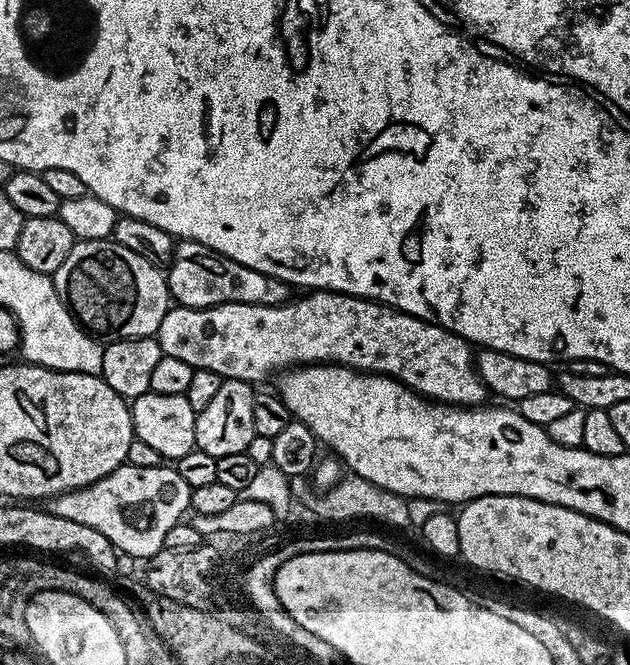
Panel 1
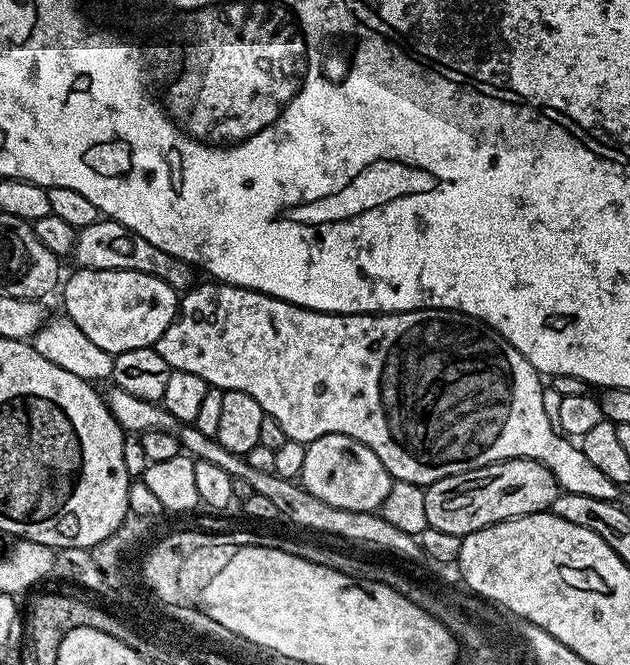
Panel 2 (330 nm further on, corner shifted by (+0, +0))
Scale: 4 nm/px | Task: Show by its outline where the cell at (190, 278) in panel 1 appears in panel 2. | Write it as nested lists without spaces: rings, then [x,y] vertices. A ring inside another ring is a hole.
[[[101,218],[95,224],[79,229],[76,234],[75,263],[90,270],[138,270],[142,274],[150,274],[154,278],[162,278],[177,294],[183,294],[193,287],[193,265],[182,258],[174,258],[166,254],[166,250],[158,250],[154,242],[146,242],[142,234],[122,226],[116,220]]]

